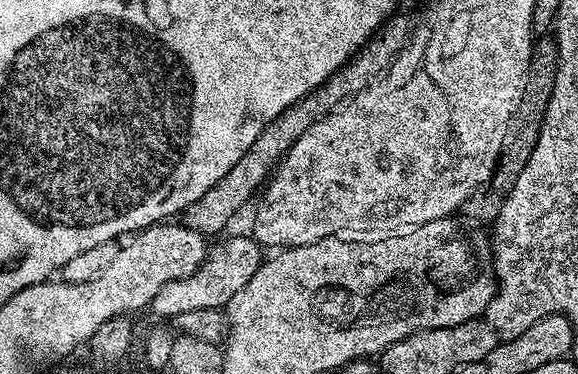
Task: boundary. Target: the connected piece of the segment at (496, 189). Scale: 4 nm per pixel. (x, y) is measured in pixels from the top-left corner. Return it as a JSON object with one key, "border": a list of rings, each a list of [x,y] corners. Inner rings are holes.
{"border":[[[541,36],[534,41],[531,56],[531,64],[528,65],[527,81],[524,84],[523,97],[519,100],[519,108],[512,117],[512,124],[503,138],[498,166],[492,177],[484,186],[476,189],[471,194],[463,207],[464,214],[477,222],[491,224],[495,222],[502,211],[503,204],[511,189],[514,188],[519,173],[526,167],[531,152],[534,151],[538,142],[539,132],[542,130],[542,122],[546,116],[547,104],[550,103],[551,92],[554,91],[555,74],[558,71],[558,48],[557,41],[551,36]]]}

